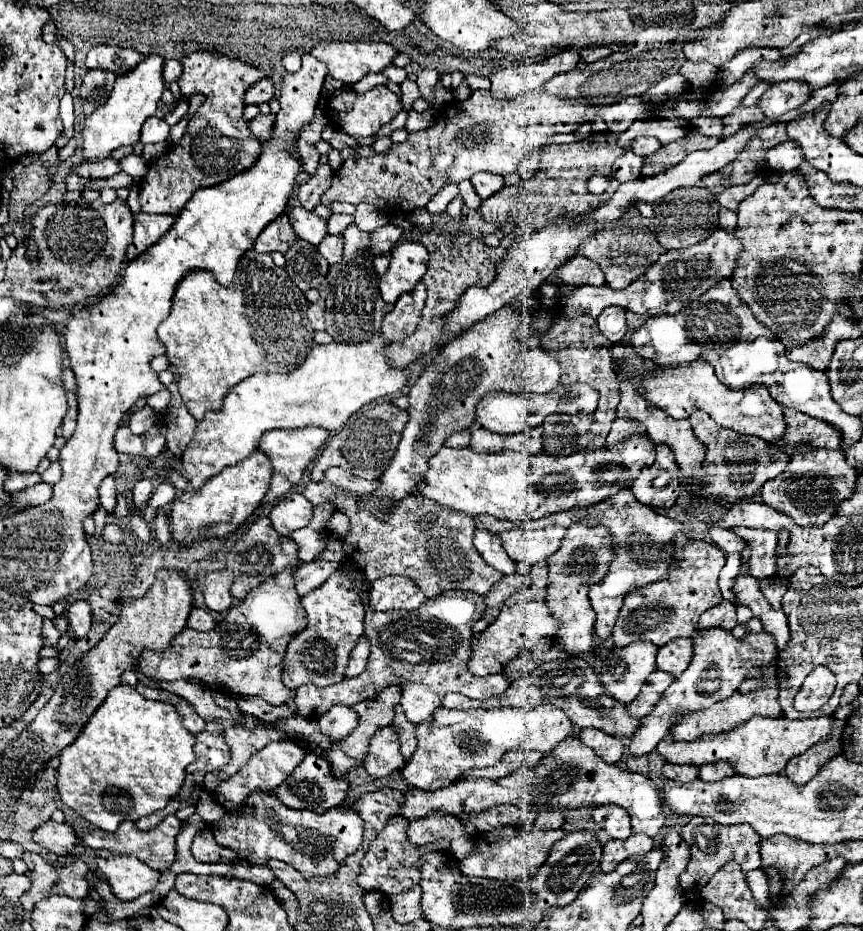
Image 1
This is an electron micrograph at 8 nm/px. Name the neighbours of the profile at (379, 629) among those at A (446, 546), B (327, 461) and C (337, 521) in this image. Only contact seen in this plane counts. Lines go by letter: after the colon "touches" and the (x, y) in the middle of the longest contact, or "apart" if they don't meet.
A: touches (456, 590)
B: apart
C: apart

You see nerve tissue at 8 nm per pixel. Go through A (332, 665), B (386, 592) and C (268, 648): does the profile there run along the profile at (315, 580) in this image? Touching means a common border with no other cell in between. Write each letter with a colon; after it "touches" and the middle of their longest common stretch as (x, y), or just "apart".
A: touches (320, 585)
B: apart
C: touches (294, 583)

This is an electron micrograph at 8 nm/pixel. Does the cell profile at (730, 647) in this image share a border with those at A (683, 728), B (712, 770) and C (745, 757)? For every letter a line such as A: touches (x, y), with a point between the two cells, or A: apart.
A: touches (709, 705)
B: apart
C: touches (660, 740)

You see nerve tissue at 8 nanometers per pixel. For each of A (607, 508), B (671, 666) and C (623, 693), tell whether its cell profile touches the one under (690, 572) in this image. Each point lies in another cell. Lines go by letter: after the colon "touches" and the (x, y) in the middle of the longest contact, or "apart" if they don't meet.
A: touches (674, 543)
B: touches (675, 637)
C: touches (636, 641)

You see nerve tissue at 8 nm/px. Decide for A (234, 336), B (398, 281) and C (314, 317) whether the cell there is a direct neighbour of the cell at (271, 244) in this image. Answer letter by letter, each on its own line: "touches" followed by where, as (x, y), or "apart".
A: touches (261, 252)
B: apart
C: apart

